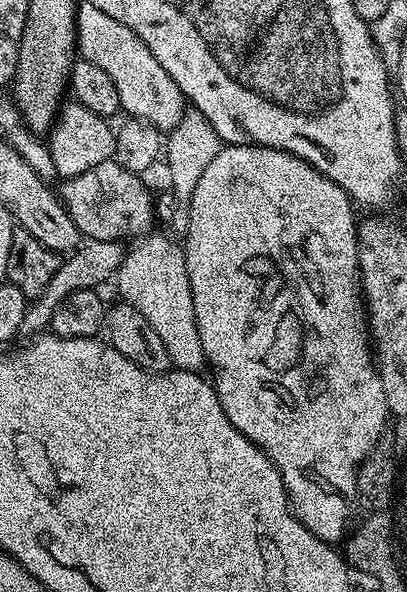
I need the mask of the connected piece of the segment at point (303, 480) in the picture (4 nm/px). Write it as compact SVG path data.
M227 144L217 152L217 156L213 156L209 168L205 168L201 180L197 180L197 188L193 188L193 196L187 210L185 235L189 288L193 292L197 332L201 332L201 348L205 348L207 366L215 373L213 385L221 400L221 408L225 408L225 416L229 416L233 428L245 435L275 465L287 490L287 501L291 503L295 517L322 542L332 544L338 543L337 540L343 533L342 538L348 533L347 525L351 522L351 513L354 512L355 506L357 507L355 475L359 472L359 465L377 444L388 425L387 418L389 419L385 388L373 357L373 342L369 337L369 315L361 293L359 235L354 209L356 210L356 207L349 195L305 160L268 146Z

